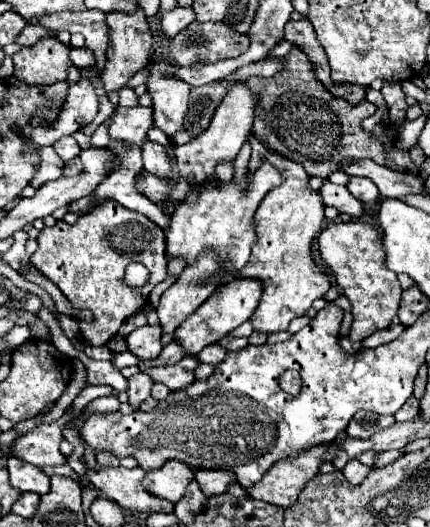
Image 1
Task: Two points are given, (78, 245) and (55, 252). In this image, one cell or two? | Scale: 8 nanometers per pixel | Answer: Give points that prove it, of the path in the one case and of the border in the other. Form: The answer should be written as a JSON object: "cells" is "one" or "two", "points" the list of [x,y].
{"cells":"one","points":[[66,253]]}

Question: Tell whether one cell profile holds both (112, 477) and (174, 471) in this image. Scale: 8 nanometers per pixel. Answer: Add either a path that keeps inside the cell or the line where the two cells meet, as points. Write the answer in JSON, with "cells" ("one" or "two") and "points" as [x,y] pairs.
{"cells":"two","points":[[147,473],[142,482],[145,489],[159,499],[163,498],[164,500],[176,503]]}

